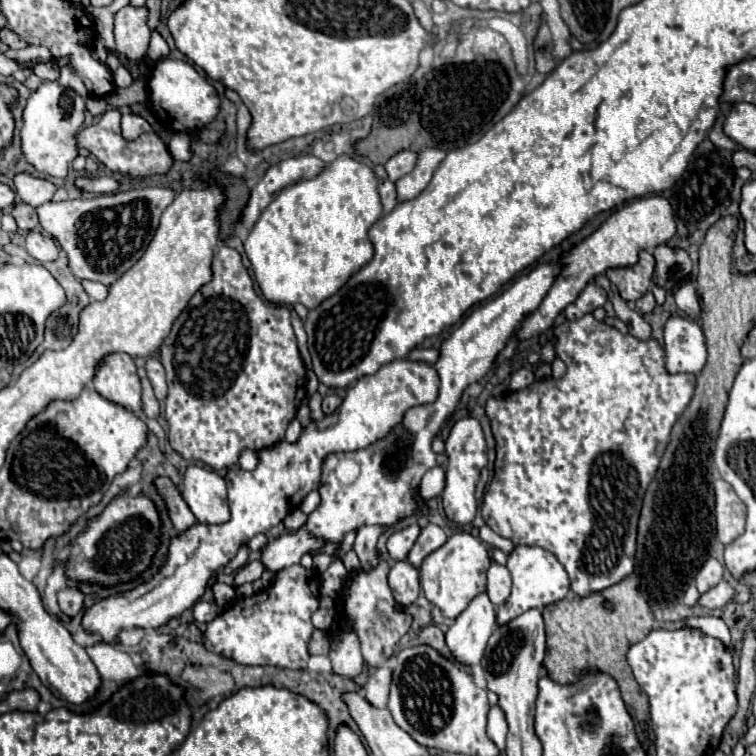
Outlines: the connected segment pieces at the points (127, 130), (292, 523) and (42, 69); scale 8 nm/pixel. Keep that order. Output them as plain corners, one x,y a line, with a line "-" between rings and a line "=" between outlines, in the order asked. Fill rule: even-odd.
124,114
122,116
122,136
126,140
134,140
144,132
150,132
152,126
146,118
138,116
138,114
=
296,508
296,510
292,510
286,518
284,518
284,526
286,526
286,530
300,530
304,524
306,524
306,518
308,518
308,514
304,514
302,512
302,508
=
34,60
34,62
28,62
28,66
36,72
36,76
40,76
42,80
55,81
59,78
60,68
58,64
54,62
48,62
48,60

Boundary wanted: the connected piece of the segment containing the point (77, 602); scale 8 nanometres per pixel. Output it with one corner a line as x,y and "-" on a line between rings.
66,588
66,590
58,592
58,604
66,616
74,618
84,608
84,596
78,588

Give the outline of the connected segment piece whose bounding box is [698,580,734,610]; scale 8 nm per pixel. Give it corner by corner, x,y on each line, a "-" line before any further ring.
722,580
718,586
710,588
706,594
702,594
698,604
704,606
704,608
714,610
714,608
722,608
724,604
728,604
732,600
732,596
734,596
734,590
728,586
728,582

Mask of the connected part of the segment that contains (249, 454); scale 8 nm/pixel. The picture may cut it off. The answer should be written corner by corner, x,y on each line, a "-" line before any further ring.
244,450
240,456
240,468
242,470
254,470
258,466
258,454
252,450

